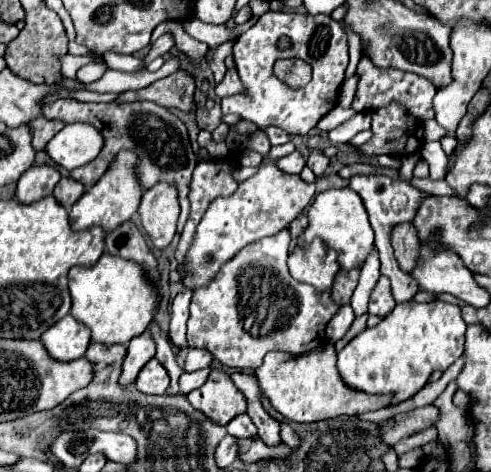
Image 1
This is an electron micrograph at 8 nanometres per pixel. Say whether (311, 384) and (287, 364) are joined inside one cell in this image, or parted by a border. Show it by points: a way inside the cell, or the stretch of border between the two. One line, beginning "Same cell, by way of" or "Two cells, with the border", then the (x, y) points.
Same cell, by way of (293, 382)

